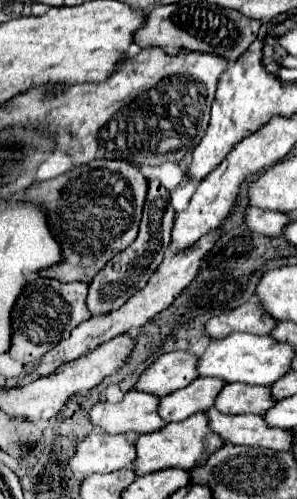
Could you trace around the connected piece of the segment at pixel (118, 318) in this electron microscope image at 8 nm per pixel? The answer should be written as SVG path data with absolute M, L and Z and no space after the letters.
M210 232L206 236L202 236L198 242L194 242L192 246L180 250L174 258L164 258L162 264L158 266L158 270L154 272L154 276L150 278L150 282L140 290L140 292L134 292L134 296L130 296L130 300L126 300L126 304L114 312L108 312L104 316L94 316L90 318L86 324L80 324L78 328L74 328L74 332L70 334L70 338L62 340L62 344L56 344L48 354L42 356L40 360L40 366L30 372L24 380L18 382L18 386L24 386L28 384L30 380L36 380L38 376L48 376L50 372L54 372L60 364L64 362L70 362L70 360L76 360L78 356L84 356L88 354L90 350L94 350L96 346L120 336L120 334L126 334L126 332L136 332L142 324L146 324L152 316L156 316L158 312L162 312L166 306L170 306L174 302L174 298L190 284L190 280L198 274L198 264L202 260L202 256L214 246L214 240L218 238L218 232Z

